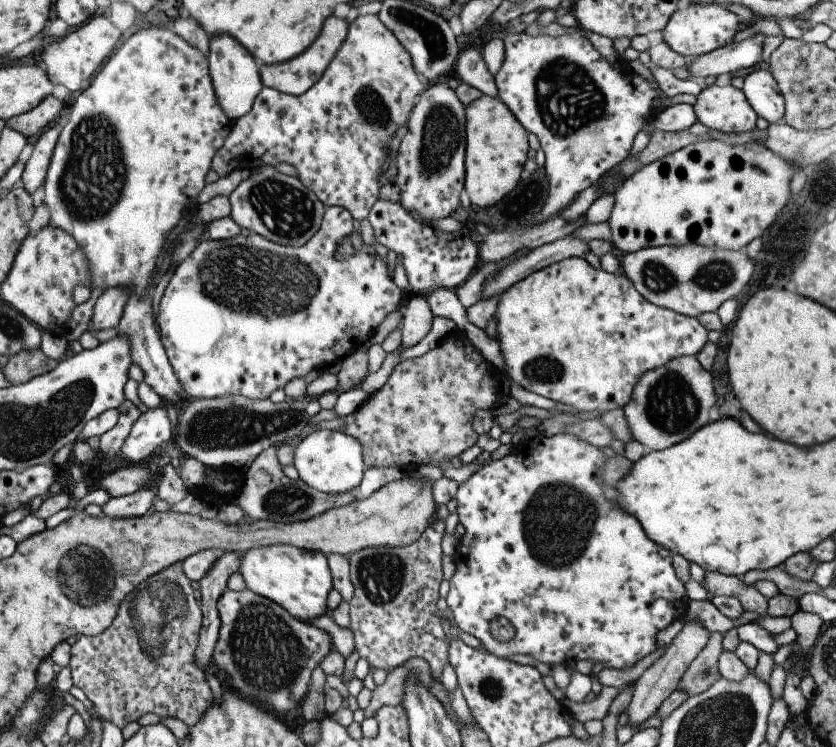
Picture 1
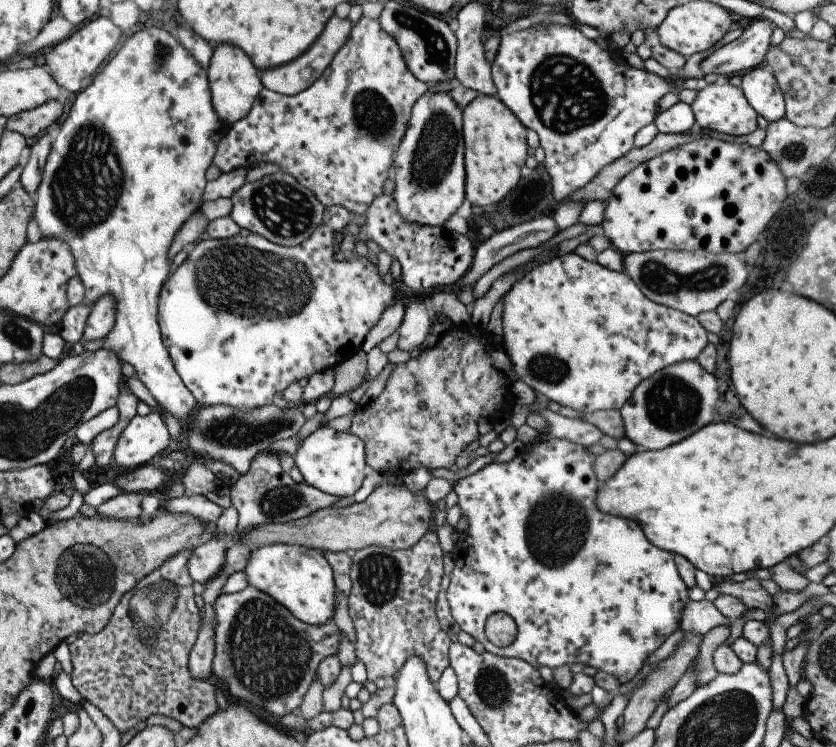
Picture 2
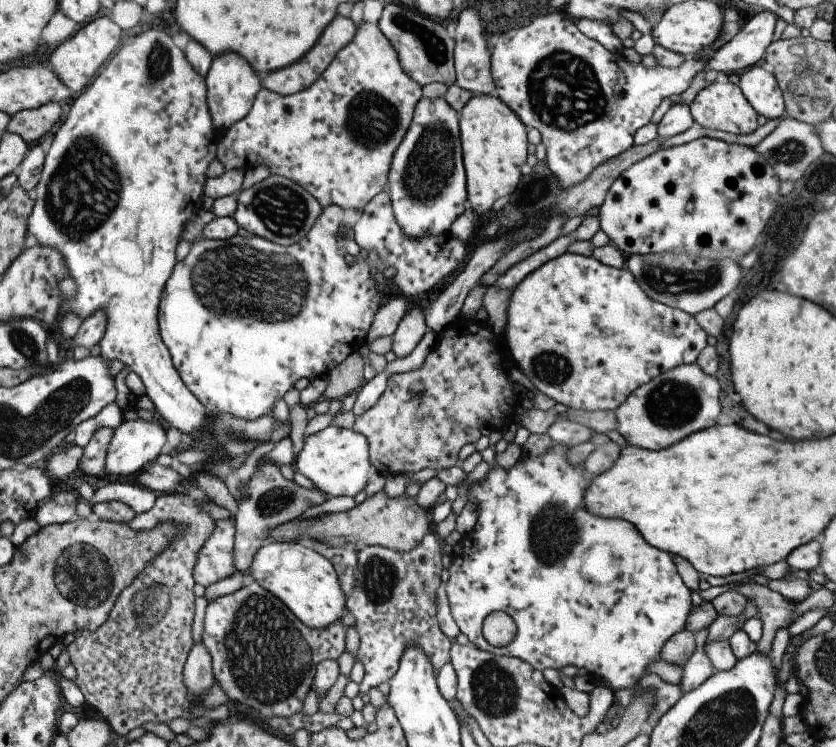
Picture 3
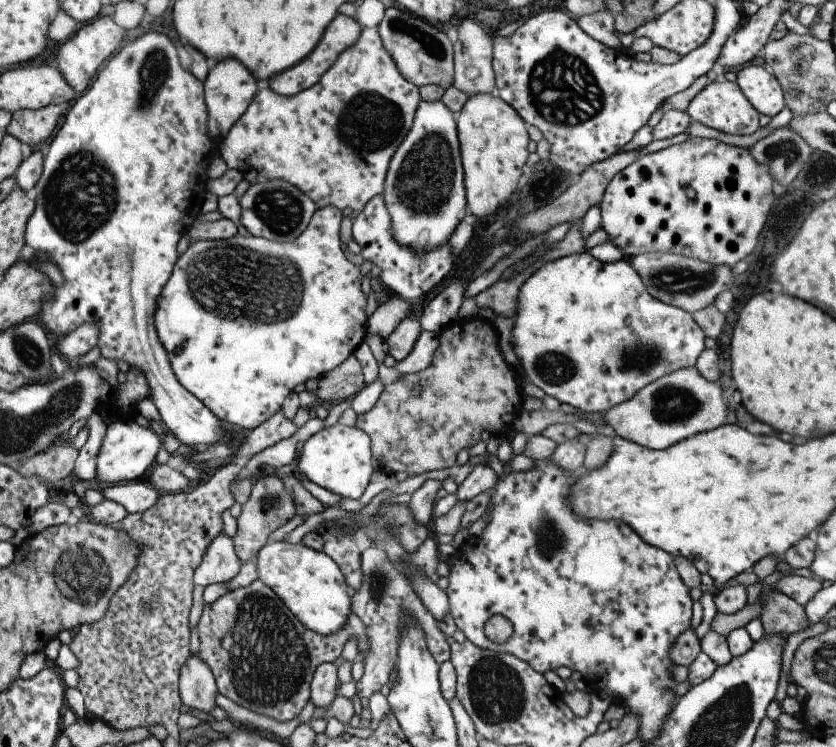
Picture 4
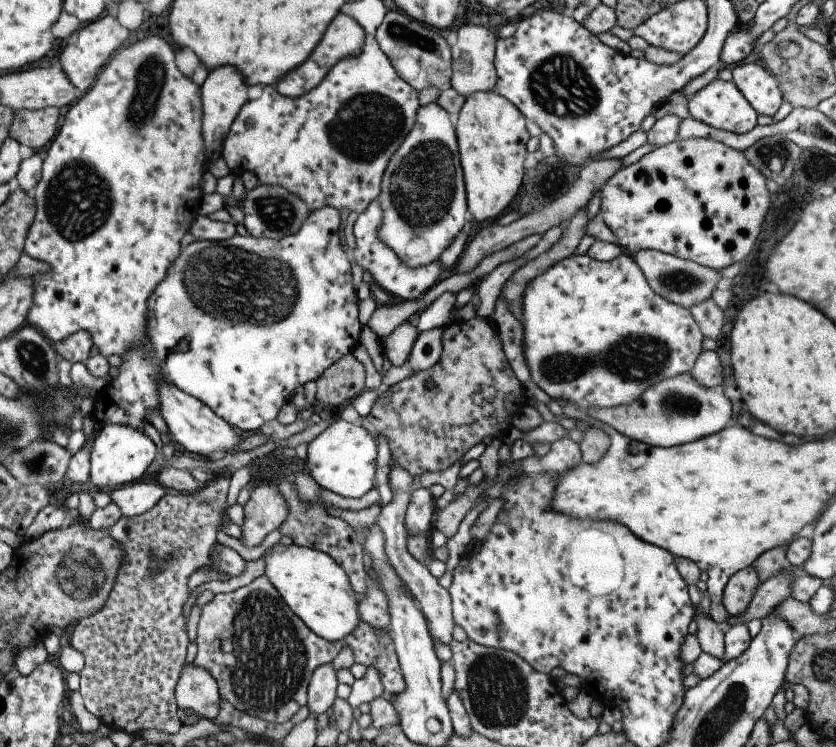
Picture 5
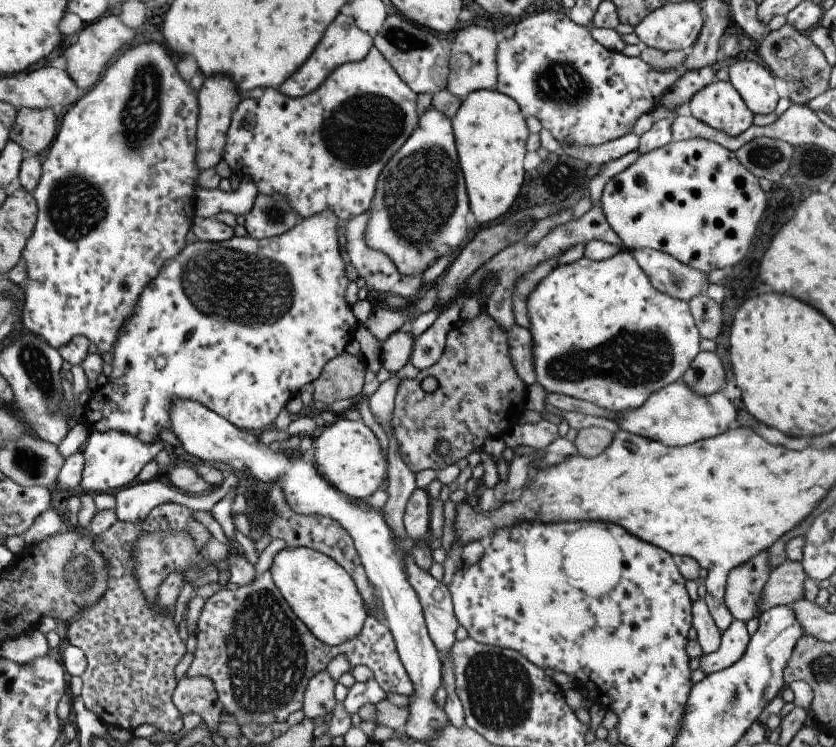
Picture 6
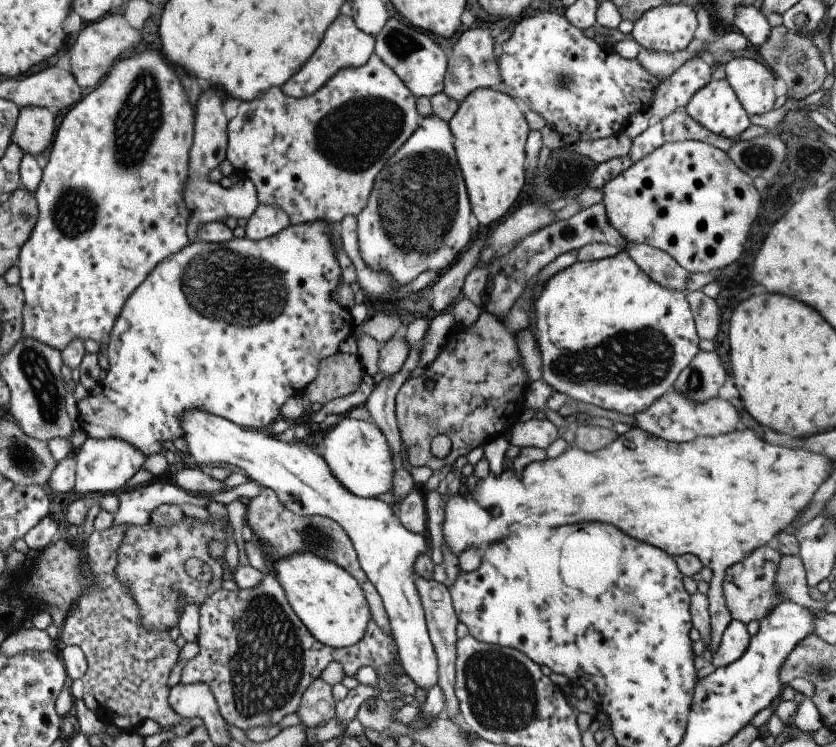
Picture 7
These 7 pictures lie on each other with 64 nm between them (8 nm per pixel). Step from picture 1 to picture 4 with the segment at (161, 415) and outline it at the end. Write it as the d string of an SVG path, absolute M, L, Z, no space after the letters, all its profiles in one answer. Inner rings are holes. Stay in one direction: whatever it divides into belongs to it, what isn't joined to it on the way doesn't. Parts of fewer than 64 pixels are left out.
M117 420L113 424L107 422L107 432L97 458L97 478L105 484L123 484L127 480L137 482L153 464L159 446L163 446L163 440L159 440L151 428L143 428L133 420Z

